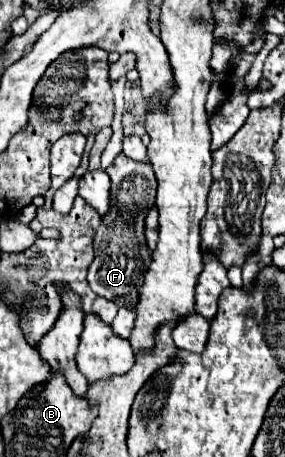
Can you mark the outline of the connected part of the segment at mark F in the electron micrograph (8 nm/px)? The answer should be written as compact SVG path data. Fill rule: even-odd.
M119 154L113 164L107 168L111 178L111 212L103 218L101 228L95 236L95 260L89 266L87 282L93 292L115 302L117 306L133 306L143 284L143 276L147 272L147 264L151 264L151 252L147 252L145 236L143 236L143 220L147 210L155 204L155 174L151 164L135 162L123 154Z

